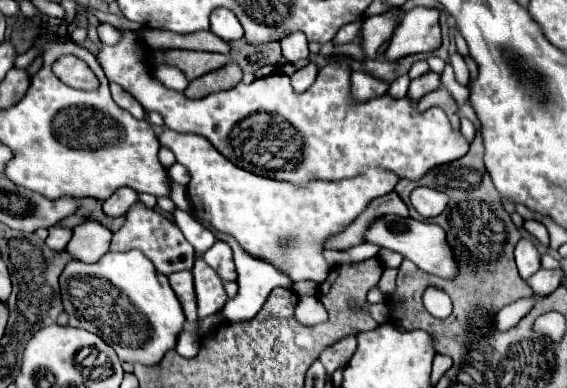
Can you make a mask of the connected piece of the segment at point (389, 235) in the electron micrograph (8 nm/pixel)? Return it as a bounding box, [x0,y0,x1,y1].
[364,215,458,279]

